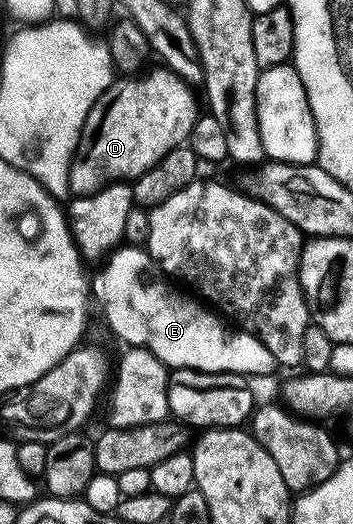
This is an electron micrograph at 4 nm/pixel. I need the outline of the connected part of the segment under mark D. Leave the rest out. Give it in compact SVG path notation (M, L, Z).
M157 65L154 71L148 71L136 77L118 78L103 92L99 101L95 101L91 113L87 113L69 174L69 189L74 196L93 195L118 181L136 181L152 170L167 153L171 153L171 149L182 146L188 140L199 114L197 99L189 88L192 86L164 65Z

